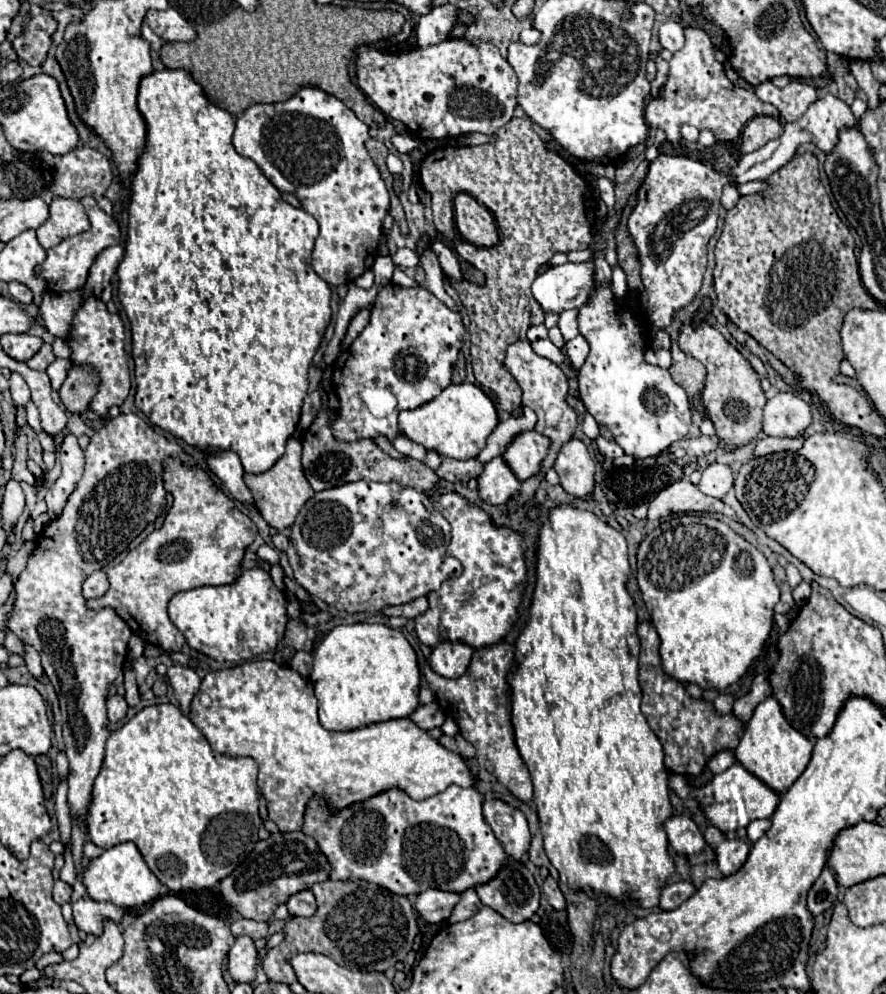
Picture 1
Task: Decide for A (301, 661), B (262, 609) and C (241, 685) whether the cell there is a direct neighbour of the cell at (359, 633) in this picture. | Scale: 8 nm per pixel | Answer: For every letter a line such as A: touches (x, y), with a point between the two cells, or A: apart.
A: touches (311, 664)
B: apart
C: touches (347, 729)

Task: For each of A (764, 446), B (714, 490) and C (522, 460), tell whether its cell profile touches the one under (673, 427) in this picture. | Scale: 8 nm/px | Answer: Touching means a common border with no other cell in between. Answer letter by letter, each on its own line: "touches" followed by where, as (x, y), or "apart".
A: apart
B: apart
C: apart

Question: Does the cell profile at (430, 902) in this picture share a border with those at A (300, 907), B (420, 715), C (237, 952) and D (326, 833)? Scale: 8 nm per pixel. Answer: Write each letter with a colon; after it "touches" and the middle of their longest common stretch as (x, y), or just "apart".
A: apart
B: apart
C: apart
D: touches (439, 889)

